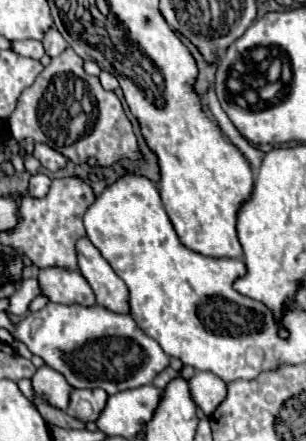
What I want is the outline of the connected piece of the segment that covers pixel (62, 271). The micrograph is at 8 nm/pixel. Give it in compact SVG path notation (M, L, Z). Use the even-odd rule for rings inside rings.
M62 266L40 268L36 272L36 280L40 286L40 294L52 302L60 302L60 304L82 302L84 306L96 302L90 284L78 270L68 270Z

